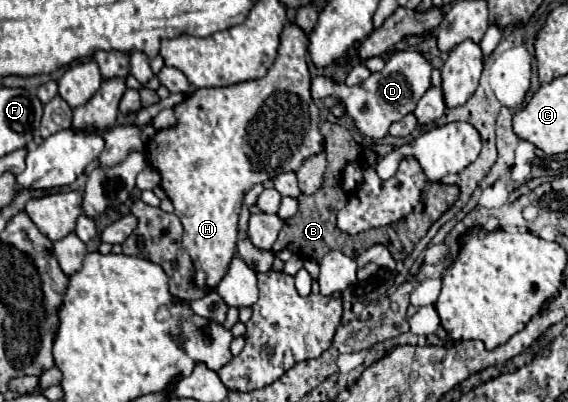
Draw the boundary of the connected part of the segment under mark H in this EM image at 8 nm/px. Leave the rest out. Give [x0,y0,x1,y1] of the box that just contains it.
[145,24,323,288]

